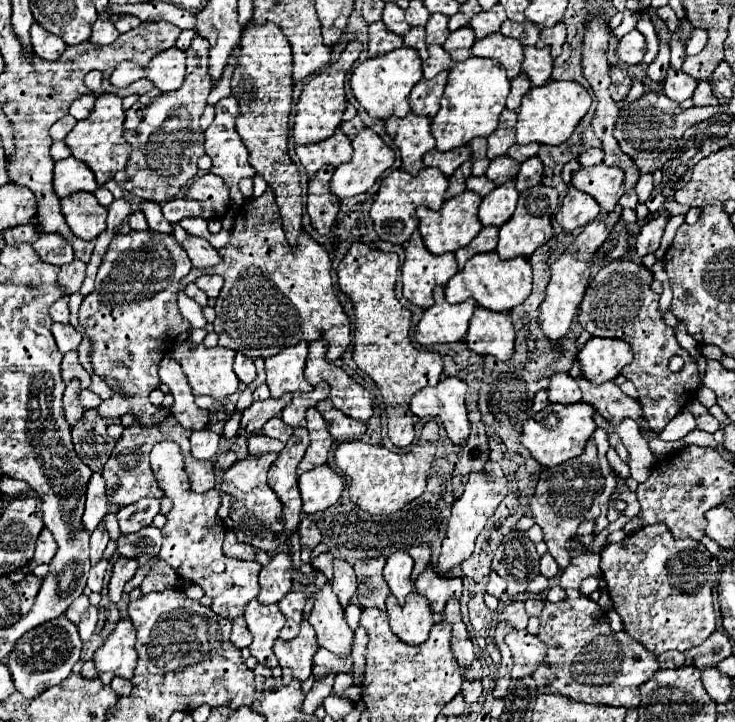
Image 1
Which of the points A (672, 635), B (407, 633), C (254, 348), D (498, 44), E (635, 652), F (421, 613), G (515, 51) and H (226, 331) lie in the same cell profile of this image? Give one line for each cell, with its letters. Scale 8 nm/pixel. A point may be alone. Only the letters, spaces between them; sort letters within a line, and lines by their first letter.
A
B F
C H
D G
E

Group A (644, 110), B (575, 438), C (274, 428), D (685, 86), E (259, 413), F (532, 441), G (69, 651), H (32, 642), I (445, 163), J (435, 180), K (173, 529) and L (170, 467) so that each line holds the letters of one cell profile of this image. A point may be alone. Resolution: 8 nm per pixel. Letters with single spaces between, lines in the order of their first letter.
A
B F
C
D
E
G H
I
J
K L

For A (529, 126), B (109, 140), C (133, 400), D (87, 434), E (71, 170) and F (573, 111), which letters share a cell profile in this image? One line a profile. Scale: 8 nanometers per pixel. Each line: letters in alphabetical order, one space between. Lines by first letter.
A F
B
C
D
E

